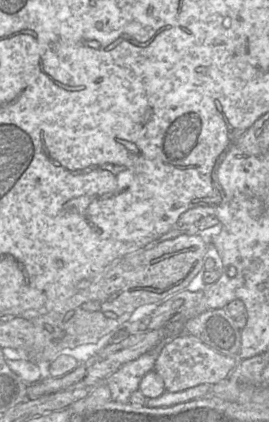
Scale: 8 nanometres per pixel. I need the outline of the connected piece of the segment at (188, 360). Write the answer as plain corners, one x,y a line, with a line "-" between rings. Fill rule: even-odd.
189,334
173,336
162,348
154,371
162,378
166,392
181,392
202,384
215,385
228,378
239,359
221,354

